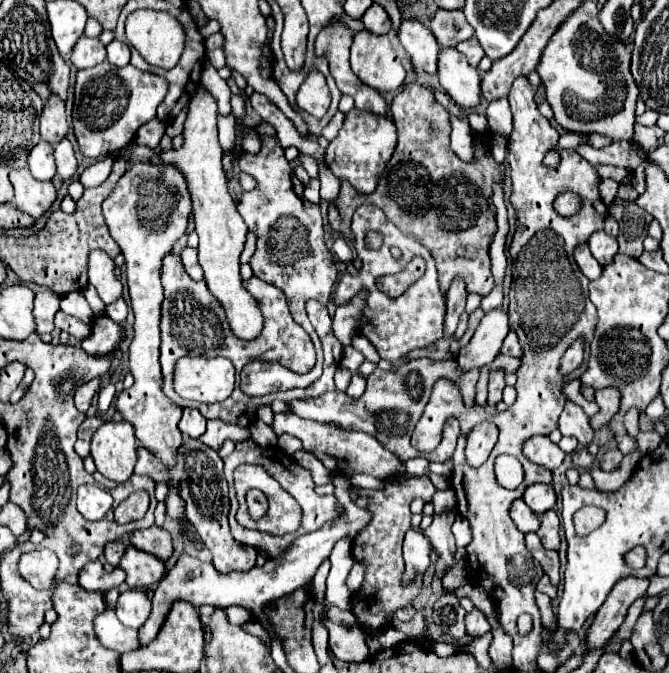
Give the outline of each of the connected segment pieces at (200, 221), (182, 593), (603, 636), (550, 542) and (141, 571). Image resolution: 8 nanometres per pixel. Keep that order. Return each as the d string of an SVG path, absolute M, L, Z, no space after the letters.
M197 89L197 93L189 101L189 115L183 129L185 143L177 151L161 151L161 161L177 165L187 179L189 193L193 199L193 215L199 235L199 265L203 267L203 279L209 291L225 309L225 317L229 327L237 339L253 341L261 335L263 315L255 297L243 287L241 279L241 263L239 257L245 249L247 241L247 225L237 213L235 201L227 191L227 177L221 165L223 149L217 139L217 101L211 93Z
M335 475L332 480L334 485L334 495L337 500L343 500L345 513L329 523L325 523L321 529L309 533L309 535L301 535L297 537L289 549L277 557L277 559L269 559L263 567L253 567L251 571L231 571L231 573L219 573L211 561L199 561L187 553L183 553L177 561L177 565L159 581L159 587L155 591L153 597L153 611L149 615L149 619L145 621L145 625L139 629L139 639L141 645L149 645L159 629L163 627L167 613L171 611L171 605L175 601L187 601L193 607L201 607L201 605L213 605L213 607L231 607L231 605L241 605L251 609L257 617L257 621L267 629L270 633L273 632L272 626L263 614L263 605L265 601L271 599L279 599L283 595L287 595L289 591L301 589L303 585L307 585L314 574L329 555L333 545L341 539L341 537L355 537L359 531L363 531L367 527L367 523L371 521L371 511L369 509L361 509L357 505L353 505L353 501L349 496L350 482L341 475Z
M625 577L621 579L611 593L607 595L607 601L597 611L589 631L587 631L587 647L603 647L611 635L619 629L623 623L627 609L637 597L643 597L649 587L649 579L637 579L637 577Z
M551 509L551 511L543 513L539 519L541 519L541 527L539 527L537 535L541 537L543 547L557 551L559 549L559 543L561 543L561 539L559 539L559 517L557 517L557 513Z
M127 547L119 569L125 571L127 587L143 589L157 583L165 575L165 565L149 553L143 553L135 547Z

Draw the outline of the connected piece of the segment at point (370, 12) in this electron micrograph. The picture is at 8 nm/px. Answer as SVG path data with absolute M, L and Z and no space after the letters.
M373 3L373 5L365 11L365 15L363 15L361 21L363 21L365 29L371 31L371 33L375 33L375 35L385 35L385 33L391 31L389 15L387 15L385 9L383 9L381 5L377 5L377 3Z

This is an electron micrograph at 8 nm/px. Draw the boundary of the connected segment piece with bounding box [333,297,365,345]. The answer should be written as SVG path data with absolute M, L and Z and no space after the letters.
M357 297L349 307L337 307L337 313L333 317L333 333L343 345L351 343L351 337L357 331L357 319L361 317L363 305L365 297Z

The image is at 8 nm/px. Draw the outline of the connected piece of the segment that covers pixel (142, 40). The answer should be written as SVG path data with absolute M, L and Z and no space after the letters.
M141 9L127 17L127 39L155 67L173 69L183 51L183 27L163 11Z

